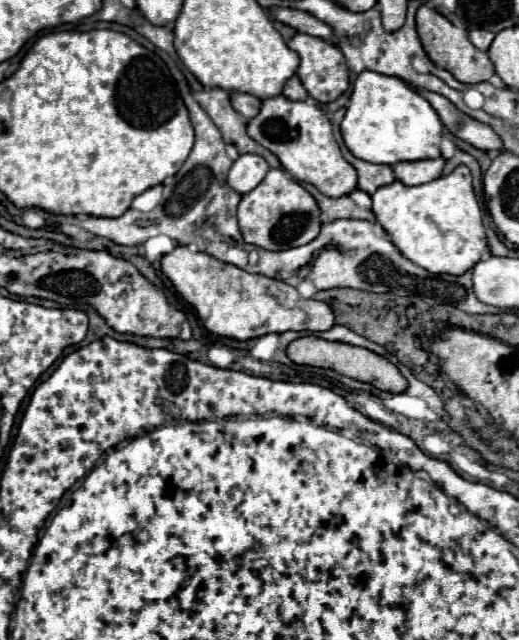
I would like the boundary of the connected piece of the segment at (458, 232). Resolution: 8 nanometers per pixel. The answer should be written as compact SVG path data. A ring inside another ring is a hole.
M459 165L447 177L439 177L423 185L403 185L399 181L393 181L391 185L379 187L371 197L373 197L373 213L381 223L381 227L387 231L387 235L391 237L391 241L395 243L395 247L409 261L427 269L429 273L463 275L481 259L481 253L487 249L487 237L481 221L481 207L475 199L471 187L471 173L465 165Z

